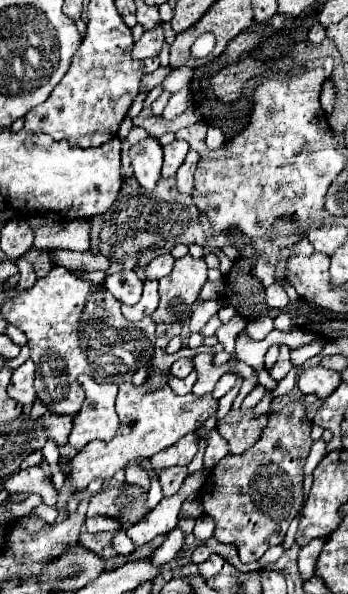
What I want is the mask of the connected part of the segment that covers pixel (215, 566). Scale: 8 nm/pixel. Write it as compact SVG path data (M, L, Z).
M211 554L211 556L209 556L203 564L199 564L197 568L199 568L199 574L201 574L203 578L209 578L209 576L215 576L217 572L221 572L223 564L225 564L225 560L223 560L219 554Z

